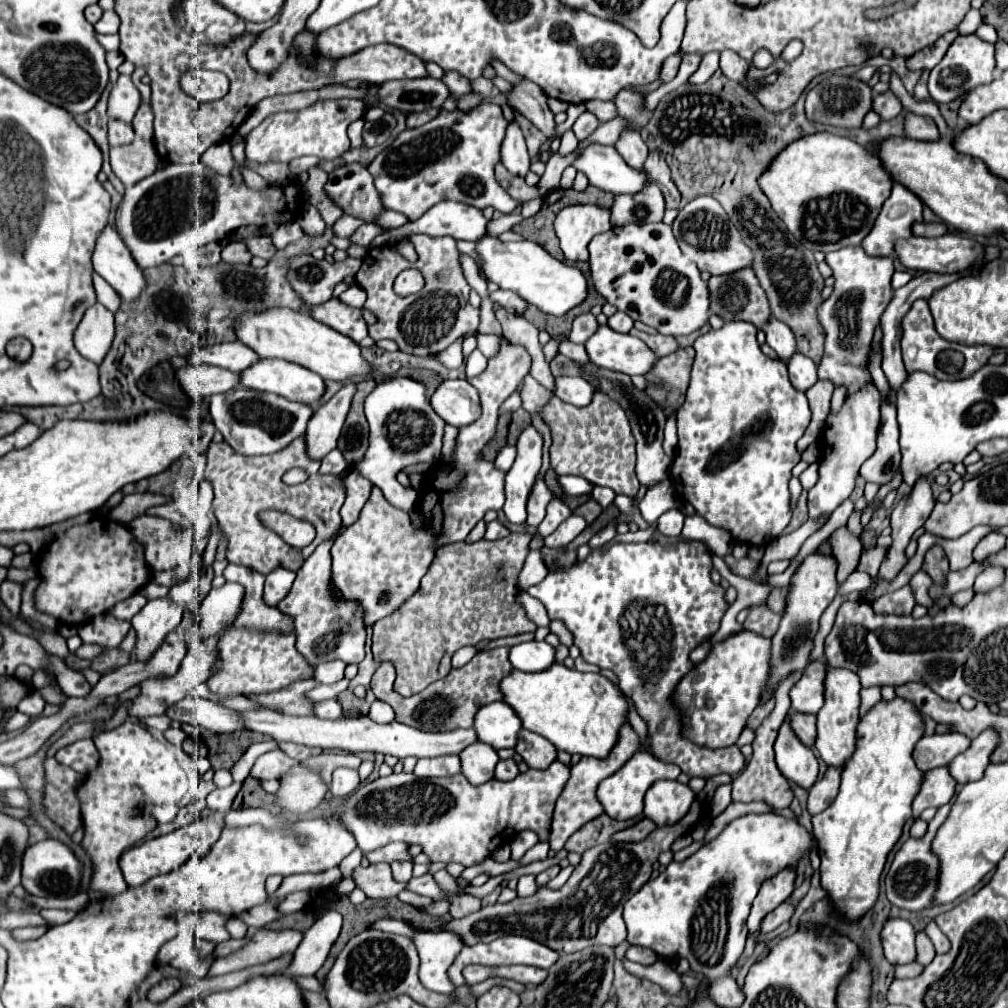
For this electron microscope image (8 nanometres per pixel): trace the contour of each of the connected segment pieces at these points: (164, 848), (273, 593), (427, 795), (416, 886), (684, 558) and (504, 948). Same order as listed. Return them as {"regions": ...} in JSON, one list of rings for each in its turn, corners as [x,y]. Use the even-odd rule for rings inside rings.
{"regions":[[[[233,783],[225,789],[215,789],[207,799],[211,799],[209,803],[209,817],[203,817],[203,819],[197,819],[193,821],[191,825],[187,827],[181,827],[181,829],[175,829],[173,833],[169,835],[161,835],[157,839],[149,839],[141,845],[135,845],[133,849],[129,849],[127,853],[121,855],[121,871],[123,871],[123,877],[127,881],[129,887],[139,887],[143,885],[145,881],[149,881],[151,877],[155,875],[163,875],[163,873],[169,873],[173,869],[177,869],[179,865],[183,865],[189,857],[191,857],[191,849],[195,853],[207,853],[211,849],[211,845],[219,839],[219,833],[221,833],[221,817],[225,817],[225,813],[231,809],[231,803],[235,799],[235,795],[239,793],[241,785],[239,783]]],[[[275,569],[273,573],[267,575],[265,579],[265,589],[263,589],[263,601],[269,607],[275,607],[291,589],[295,581],[295,573],[287,571],[287,569]]],[[[553,761],[543,771],[527,769],[513,781],[491,779],[483,785],[471,785],[461,773],[429,781],[419,781],[413,773],[393,773],[371,783],[361,783],[341,807],[327,813],[327,819],[339,815],[363,853],[385,847],[391,841],[405,841],[421,845],[431,861],[455,861],[469,867],[487,859],[523,829],[531,829],[539,839],[547,841],[555,801],[567,779],[569,767],[561,761]]],[[[425,873],[423,877],[411,877],[407,881],[407,889],[409,891],[415,891],[419,895],[427,895],[431,899],[441,899],[443,897],[443,893],[437,887],[437,883],[435,883],[435,879],[433,879],[431,873]]],[[[679,541],[673,545],[659,543],[613,543],[611,547],[597,547],[585,561],[565,569],[553,569],[549,575],[529,587],[531,597],[539,599],[551,619],[559,619],[573,635],[581,657],[587,663],[611,669],[619,677],[619,687],[635,701],[639,715],[647,721],[651,753],[661,761],[675,763],[689,777],[713,777],[719,773],[735,775],[743,769],[743,755],[737,745],[723,749],[705,749],[681,737],[681,717],[671,705],[671,693],[679,679],[691,671],[689,653],[719,629],[721,617],[727,611],[721,585],[711,581],[713,561],[711,549],[701,541]]],[[[509,935],[509,937],[499,937],[497,941],[491,943],[479,943],[473,947],[463,947],[461,953],[457,955],[457,959],[453,961],[453,965],[449,967],[449,981],[455,983],[455,987],[461,987],[461,971],[467,965],[479,963],[479,965],[487,965],[487,967],[501,967],[501,965],[533,965],[533,967],[541,967],[541,969],[549,969],[549,965],[553,965],[557,961],[559,953],[529,939],[529,937],[521,937],[521,935]]]]}

